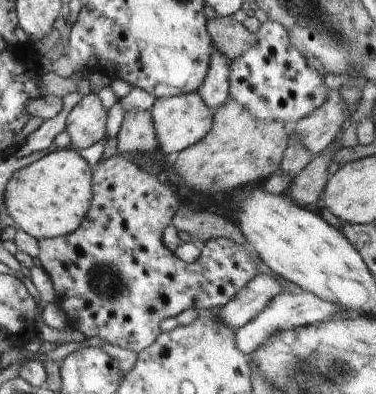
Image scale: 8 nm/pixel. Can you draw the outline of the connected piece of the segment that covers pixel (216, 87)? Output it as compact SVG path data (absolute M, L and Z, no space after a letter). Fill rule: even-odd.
M214 48L206 78L196 91L210 110L216 110L226 102L229 89L227 83L229 61Z

